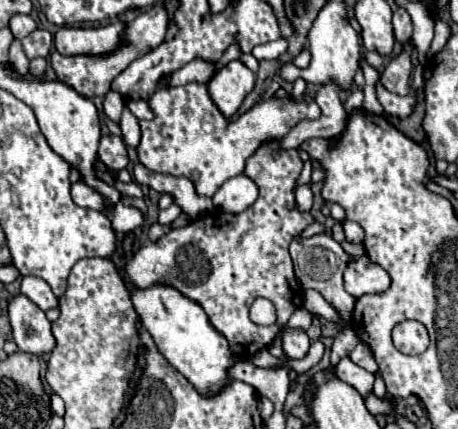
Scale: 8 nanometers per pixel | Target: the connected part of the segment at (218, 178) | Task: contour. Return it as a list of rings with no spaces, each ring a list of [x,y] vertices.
[[[169,78],[161,82],[161,88],[153,96],[149,96],[155,118],[151,122],[139,122],[143,132],[137,148],[139,162],[155,172],[193,180],[197,194],[209,198],[225,180],[243,174],[247,158],[253,156],[261,144],[283,138],[301,120],[315,120],[321,116],[321,108],[313,100],[297,102],[291,96],[285,96],[257,102],[251,110],[235,118],[235,122],[227,122],[213,104],[205,84],[191,82],[179,88],[167,84]]]

